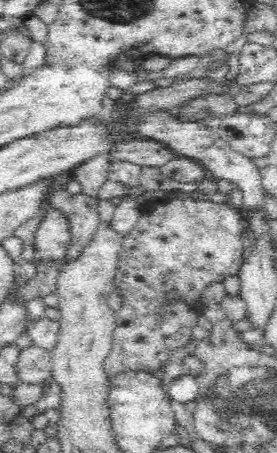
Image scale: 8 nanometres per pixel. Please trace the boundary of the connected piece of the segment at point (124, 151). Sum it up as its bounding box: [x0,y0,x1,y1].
[109,140,180,167]

